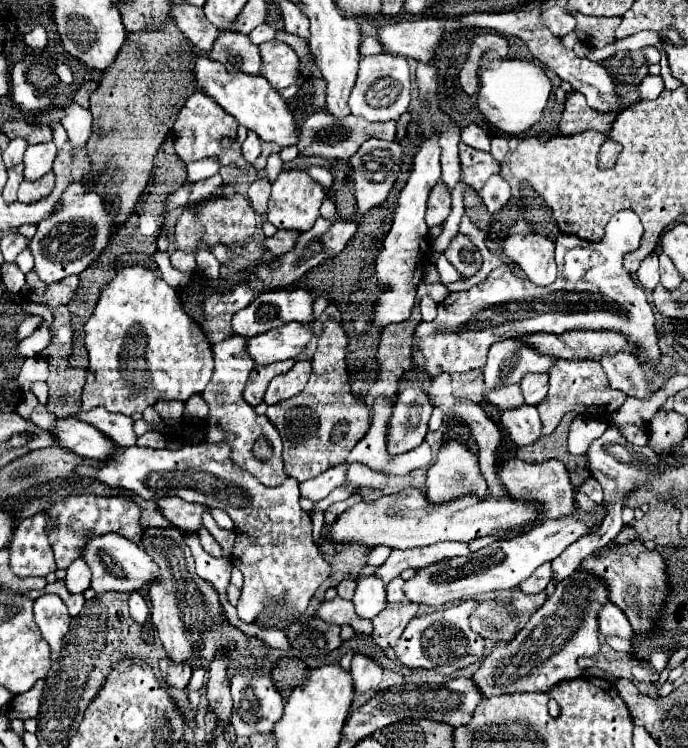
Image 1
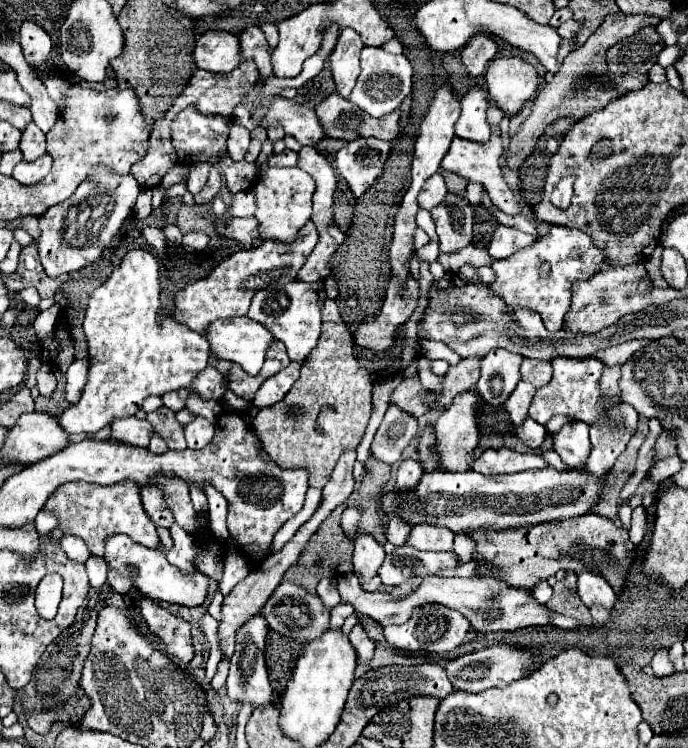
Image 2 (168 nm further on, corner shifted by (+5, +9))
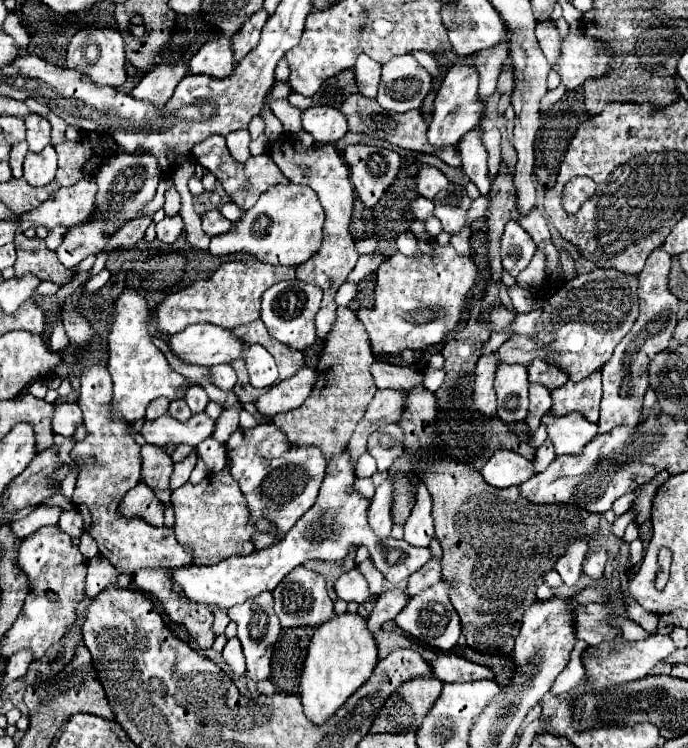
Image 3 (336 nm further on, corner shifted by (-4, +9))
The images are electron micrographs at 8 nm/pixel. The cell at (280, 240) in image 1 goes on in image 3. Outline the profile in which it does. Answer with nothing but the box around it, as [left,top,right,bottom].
[202,209,232,237]

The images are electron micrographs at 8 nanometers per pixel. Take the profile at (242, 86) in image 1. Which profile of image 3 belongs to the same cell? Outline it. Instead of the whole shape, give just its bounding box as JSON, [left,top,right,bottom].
[302,107,348,143]

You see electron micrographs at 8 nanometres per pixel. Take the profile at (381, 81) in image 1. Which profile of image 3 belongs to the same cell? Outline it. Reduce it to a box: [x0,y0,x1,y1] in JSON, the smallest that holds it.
[376,55,430,113]

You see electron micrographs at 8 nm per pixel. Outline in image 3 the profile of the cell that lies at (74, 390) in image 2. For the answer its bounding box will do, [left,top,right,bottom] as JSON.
[70,365,194,575]

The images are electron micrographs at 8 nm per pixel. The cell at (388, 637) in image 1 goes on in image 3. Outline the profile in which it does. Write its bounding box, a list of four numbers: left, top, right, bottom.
[408,539,442,597]

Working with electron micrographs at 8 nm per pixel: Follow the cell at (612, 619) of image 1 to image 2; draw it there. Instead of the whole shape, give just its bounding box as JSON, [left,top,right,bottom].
[577,571,617,611]

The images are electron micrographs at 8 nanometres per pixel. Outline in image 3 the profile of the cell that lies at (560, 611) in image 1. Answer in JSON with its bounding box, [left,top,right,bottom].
[428,653,494,683]

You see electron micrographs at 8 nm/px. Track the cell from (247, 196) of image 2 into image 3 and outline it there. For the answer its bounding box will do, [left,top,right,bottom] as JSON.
[218,203,242,221]

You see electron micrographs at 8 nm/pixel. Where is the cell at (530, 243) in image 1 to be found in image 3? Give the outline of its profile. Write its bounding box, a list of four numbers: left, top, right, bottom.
[502,221,536,277]

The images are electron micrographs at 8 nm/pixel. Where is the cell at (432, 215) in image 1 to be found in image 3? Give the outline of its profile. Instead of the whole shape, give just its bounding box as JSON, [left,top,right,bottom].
[416,165,448,199]

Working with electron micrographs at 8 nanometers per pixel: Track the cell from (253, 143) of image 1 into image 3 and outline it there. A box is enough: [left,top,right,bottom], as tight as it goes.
[226,129,250,163]

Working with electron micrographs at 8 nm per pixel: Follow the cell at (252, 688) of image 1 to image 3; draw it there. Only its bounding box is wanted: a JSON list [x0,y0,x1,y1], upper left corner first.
[228,591,282,681]

